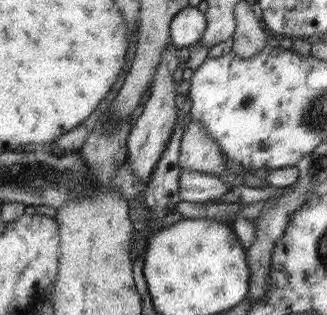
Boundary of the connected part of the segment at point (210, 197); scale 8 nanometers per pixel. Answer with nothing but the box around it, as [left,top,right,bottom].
[178,170,228,204]

